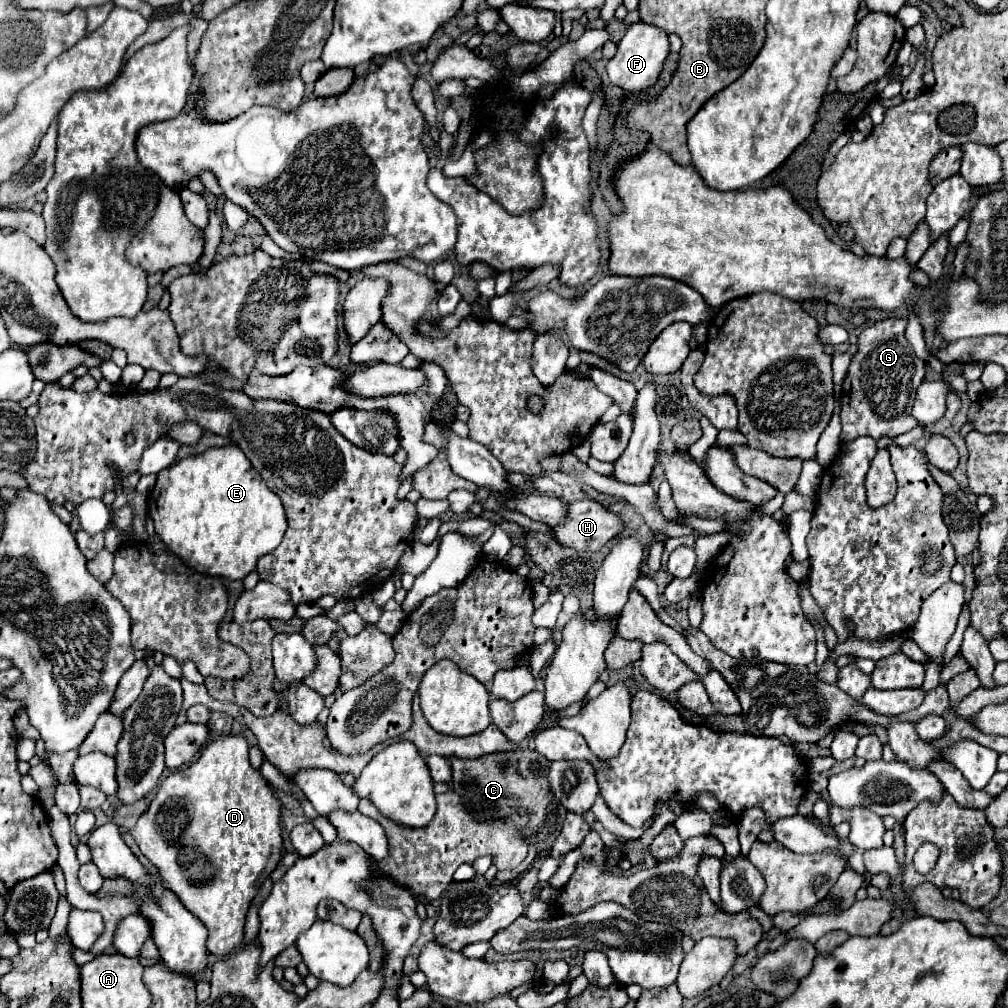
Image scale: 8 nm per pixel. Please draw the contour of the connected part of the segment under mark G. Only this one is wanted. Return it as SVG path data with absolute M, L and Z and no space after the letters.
M885 318L859 334L859 350L851 356L847 376L843 380L841 402L841 442L853 442L859 436L899 436L919 426L911 416L911 400L925 376L925 362L917 358L905 338L905 320Z

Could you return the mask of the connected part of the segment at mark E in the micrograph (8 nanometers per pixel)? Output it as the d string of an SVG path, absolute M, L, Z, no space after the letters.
M213 446L157 474L147 512L163 544L195 572L243 580L257 560L275 550L287 530L283 504L263 482L239 446Z

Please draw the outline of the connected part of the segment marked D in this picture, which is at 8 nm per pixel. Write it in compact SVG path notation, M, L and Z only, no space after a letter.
M221 736L217 740L213 740L211 744L205 746L203 754L199 756L199 760L195 760L191 766L185 766L181 768L179 772L173 772L169 774L169 778L165 778L157 790L157 796L153 798L153 802L149 804L147 812L139 818L135 830L131 832L137 846L141 848L141 854L159 870L165 886L179 896L179 900L183 902L183 906L193 914L197 916L205 928L209 930L209 940L207 940L207 950L217 954L217 956L227 956L231 954L233 950L241 948L243 944L243 928L245 928L245 916L247 916L247 910L249 910L249 904L251 900L257 896L263 880L275 870L277 866L277 860L279 860L279 852L281 852L281 844L283 844L283 838L281 838L281 804L271 788L269 788L269 782L261 776L259 770L255 770L251 764L249 764L249 744L245 742L243 736Z

